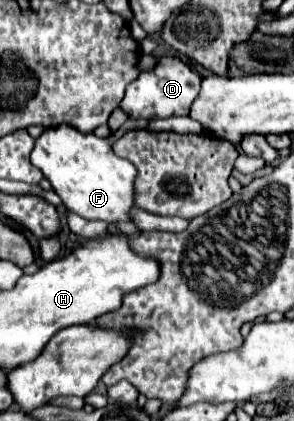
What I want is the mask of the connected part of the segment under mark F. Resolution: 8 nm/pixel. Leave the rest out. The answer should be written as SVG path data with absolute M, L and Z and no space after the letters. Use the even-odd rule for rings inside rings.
M69 125L45 131L31 151L31 163L43 171L51 181L53 191L61 197L63 205L85 219L99 219L109 225L131 221L129 211L135 207L135 179L137 169L127 159L115 157L109 151L111 141L95 133L81 133Z

